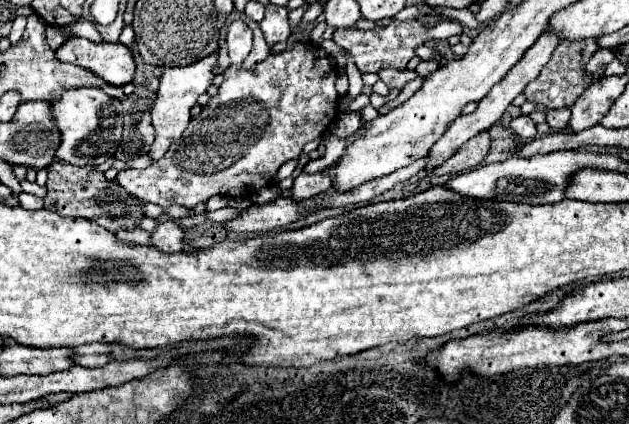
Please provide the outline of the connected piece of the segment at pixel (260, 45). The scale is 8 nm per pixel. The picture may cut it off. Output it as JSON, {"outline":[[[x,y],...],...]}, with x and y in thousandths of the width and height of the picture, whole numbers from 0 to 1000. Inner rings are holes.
{"outline":[[[394,50],[394,64],[404,68],[404,111],[401,111],[397,130],[388,139],[388,163],[404,158],[407,149],[413,149],[417,139],[423,139],[423,134],[429,130],[429,116],[426,116],[426,106],[423,106],[423,97],[420,97],[420,83],[417,83],[417,68],[410,64],[410,54]]]}

